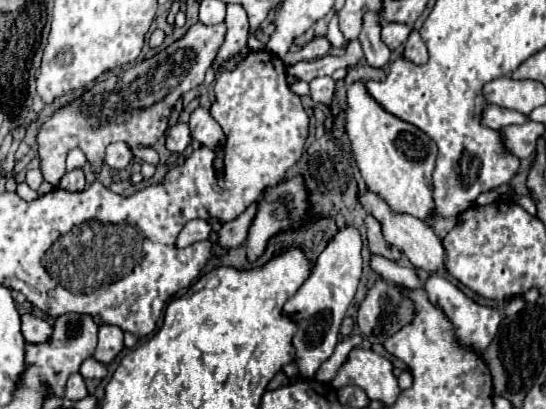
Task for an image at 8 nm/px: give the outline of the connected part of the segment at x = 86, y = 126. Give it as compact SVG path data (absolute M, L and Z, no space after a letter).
M197 22L179 40L157 52L153 58L147 58L127 70L113 72L109 78L97 80L83 92L83 96L75 98L75 102L53 112L53 116L37 132L37 148L45 182L49 182L53 188L59 184L59 168L65 168L67 152L73 148L83 150L91 170L99 172L105 164L105 148L111 142L125 142L133 152L143 146L153 146L169 128L169 114L181 94L203 84L205 72L223 44L223 36L224 22L215 26Z

